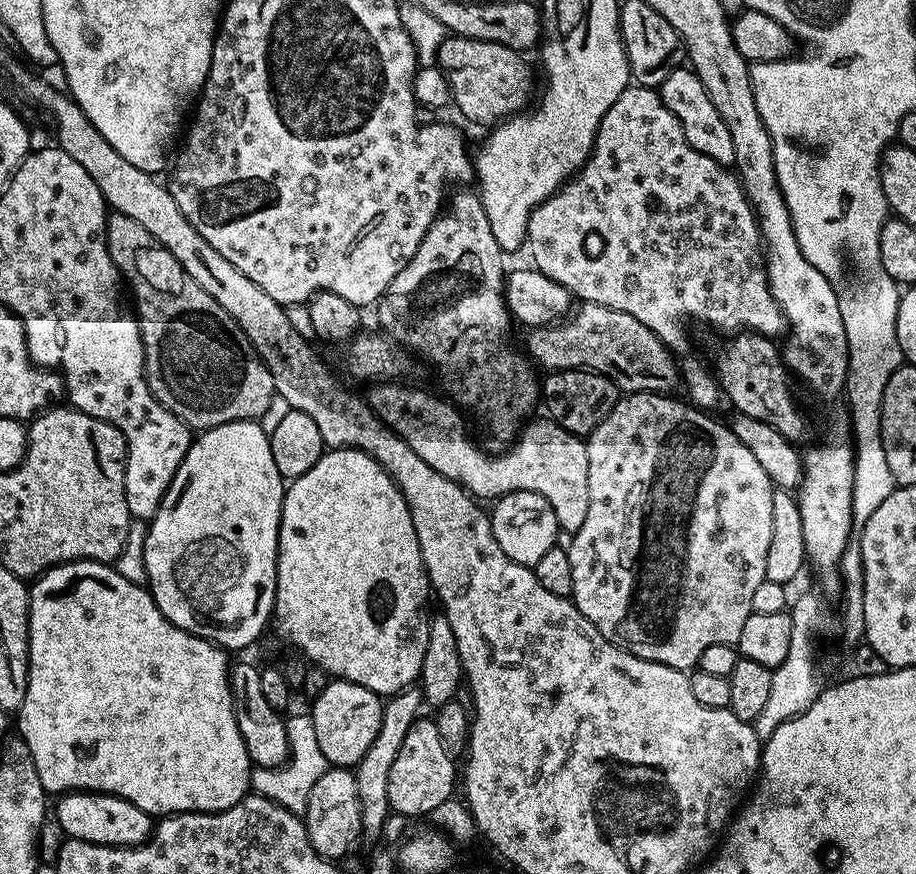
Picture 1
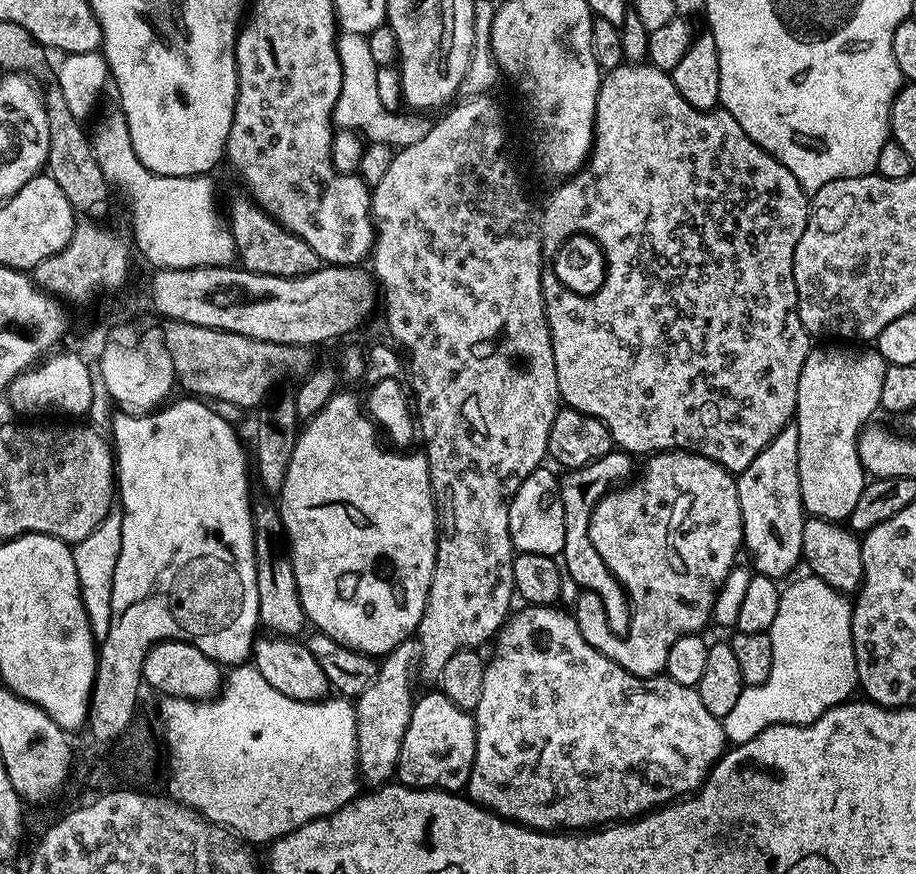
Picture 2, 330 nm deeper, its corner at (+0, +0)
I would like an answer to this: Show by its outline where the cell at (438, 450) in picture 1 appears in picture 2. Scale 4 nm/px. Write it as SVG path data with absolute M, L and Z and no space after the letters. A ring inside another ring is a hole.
M613 450L607 452L602 459L590 462L581 468L565 471L564 476L559 477L562 510L566 522L566 542L562 553L563 571L571 583L573 580L577 584L577 589L598 594L606 622L616 636L624 636L628 633L628 621L632 618L632 612L628 609L628 598L624 594L624 589L612 576L612 571L606 566L606 562L602 562L602 554L594 550L588 531L590 530L590 514L596 503L607 492L623 485L633 475L631 474L632 460L633 457L629 453Z

